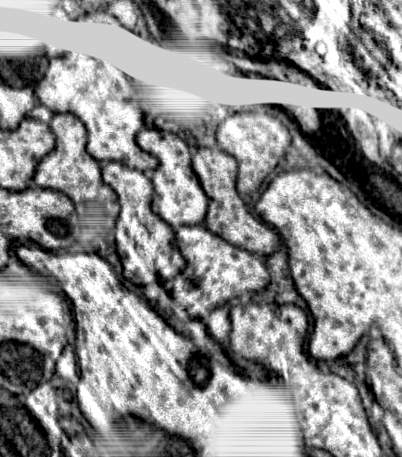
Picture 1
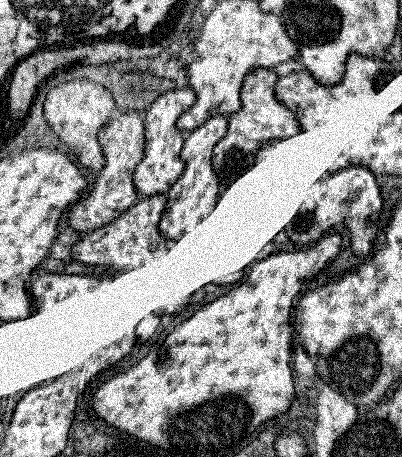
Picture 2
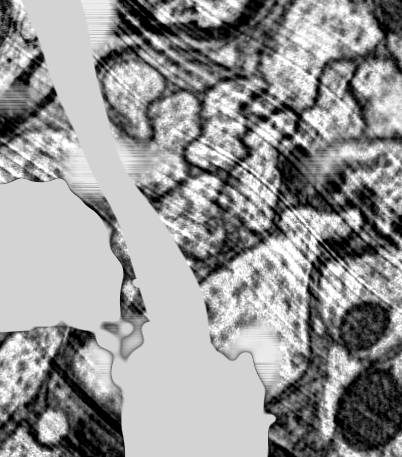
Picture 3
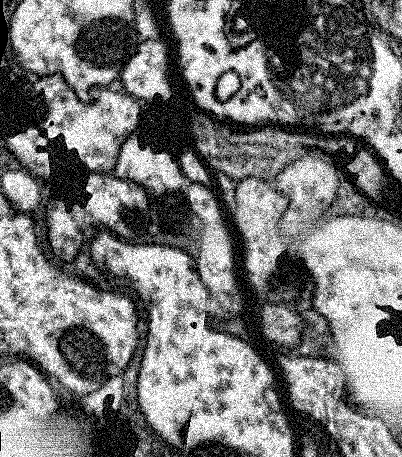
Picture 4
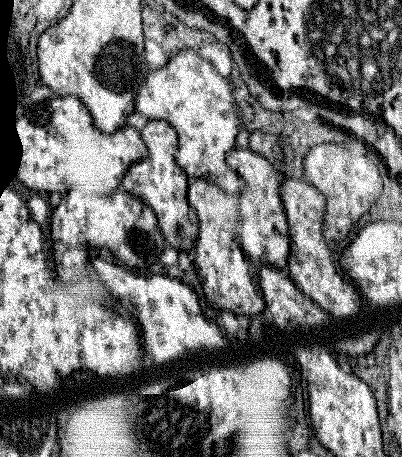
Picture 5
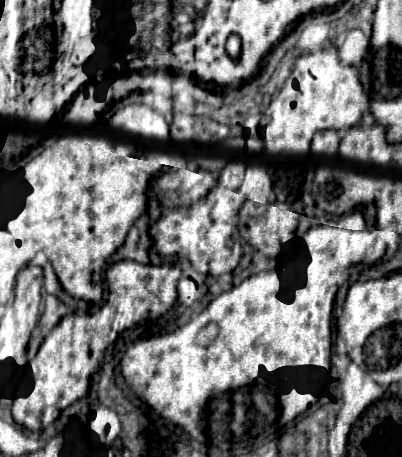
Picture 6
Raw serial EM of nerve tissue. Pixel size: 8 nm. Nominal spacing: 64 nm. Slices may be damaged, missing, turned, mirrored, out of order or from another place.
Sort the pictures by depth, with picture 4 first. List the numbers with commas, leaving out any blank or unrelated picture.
4, 6, 3, 2, 1, 5

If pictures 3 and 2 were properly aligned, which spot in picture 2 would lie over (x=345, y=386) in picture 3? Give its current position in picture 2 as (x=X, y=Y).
(x=339, y=435)

